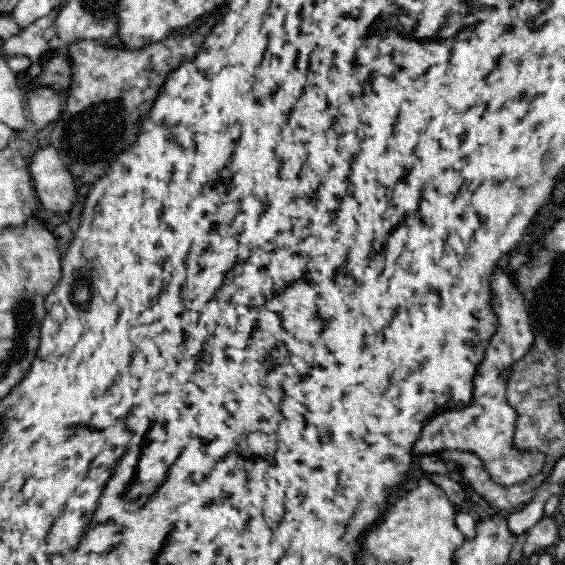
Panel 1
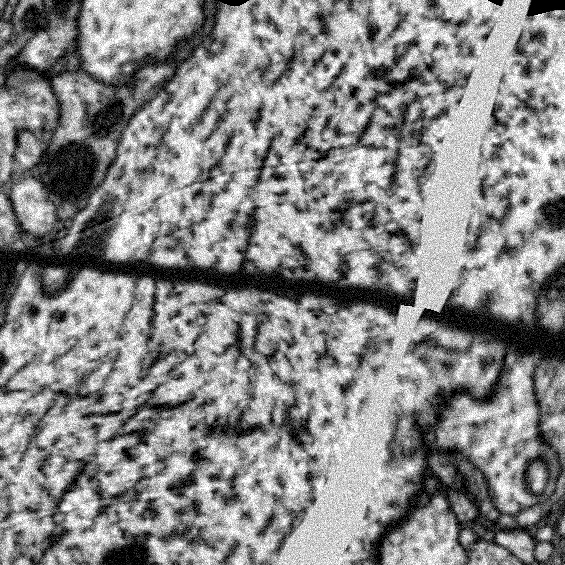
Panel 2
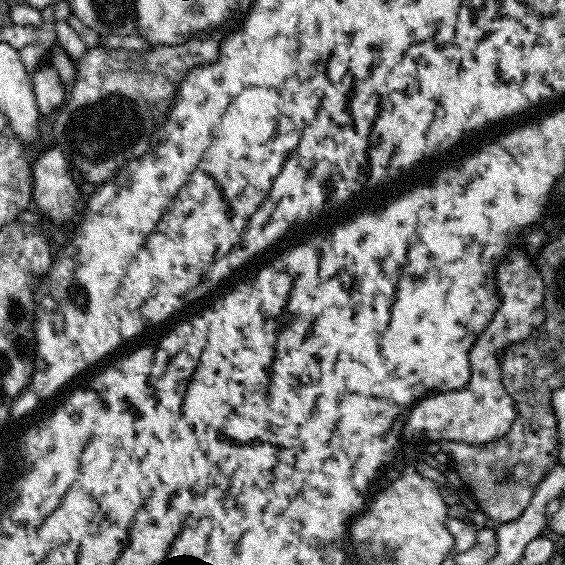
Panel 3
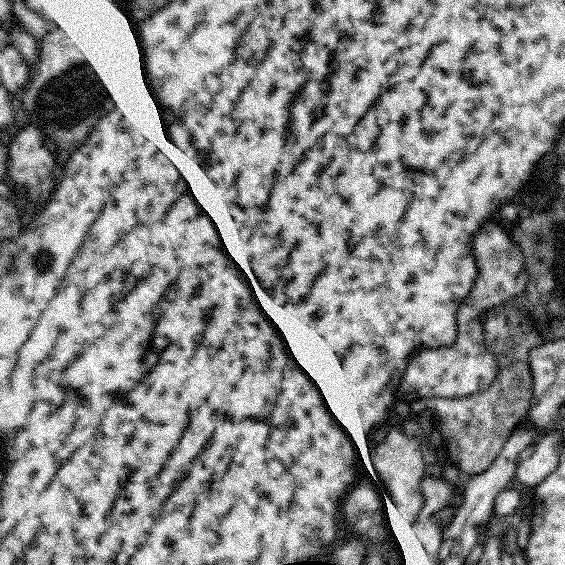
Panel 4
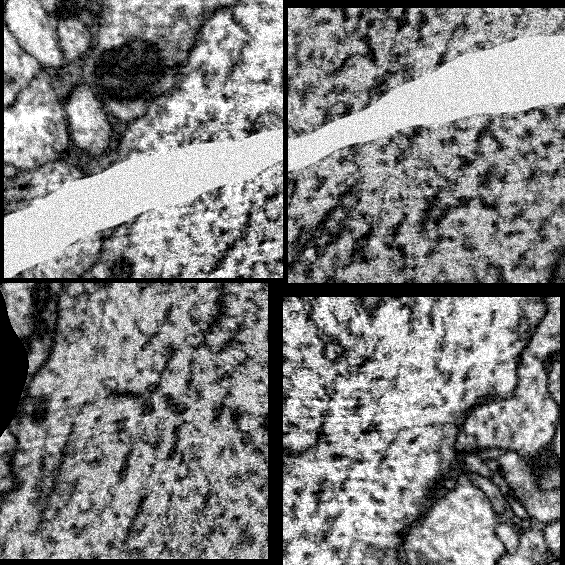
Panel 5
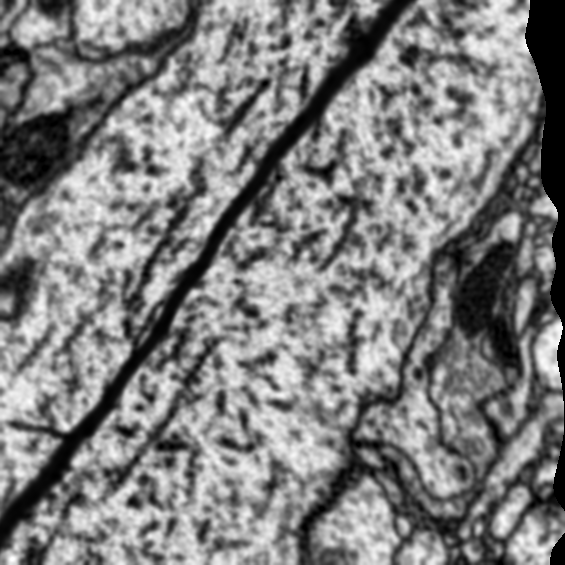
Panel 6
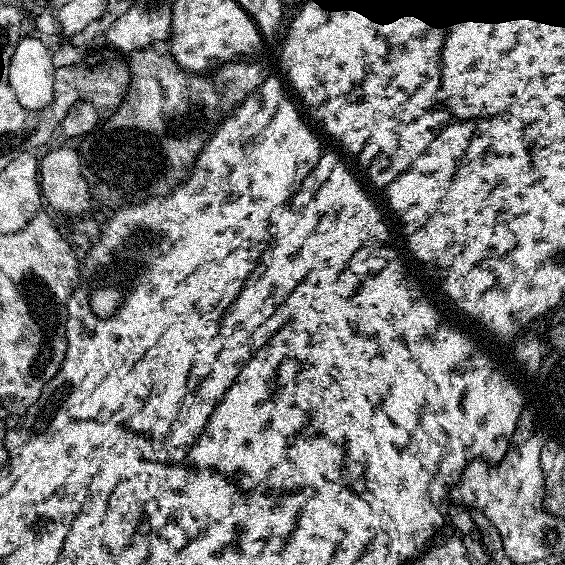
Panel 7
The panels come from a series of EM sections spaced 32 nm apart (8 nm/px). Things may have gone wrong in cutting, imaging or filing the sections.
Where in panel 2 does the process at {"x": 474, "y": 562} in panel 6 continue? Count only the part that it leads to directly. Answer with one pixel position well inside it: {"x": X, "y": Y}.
{"x": 543, "y": 551}

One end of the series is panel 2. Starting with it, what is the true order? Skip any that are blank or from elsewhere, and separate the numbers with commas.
2, 7, 6, 1, 5, 3, 4

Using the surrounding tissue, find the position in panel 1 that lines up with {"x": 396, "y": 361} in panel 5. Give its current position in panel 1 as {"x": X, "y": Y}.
{"x": 347, "y": 373}

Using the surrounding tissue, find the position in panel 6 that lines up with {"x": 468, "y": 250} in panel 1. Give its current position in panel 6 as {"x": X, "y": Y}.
{"x": 416, "y": 237}

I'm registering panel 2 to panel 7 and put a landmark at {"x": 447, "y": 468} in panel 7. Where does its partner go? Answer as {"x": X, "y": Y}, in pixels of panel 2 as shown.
{"x": 414, "y": 404}

